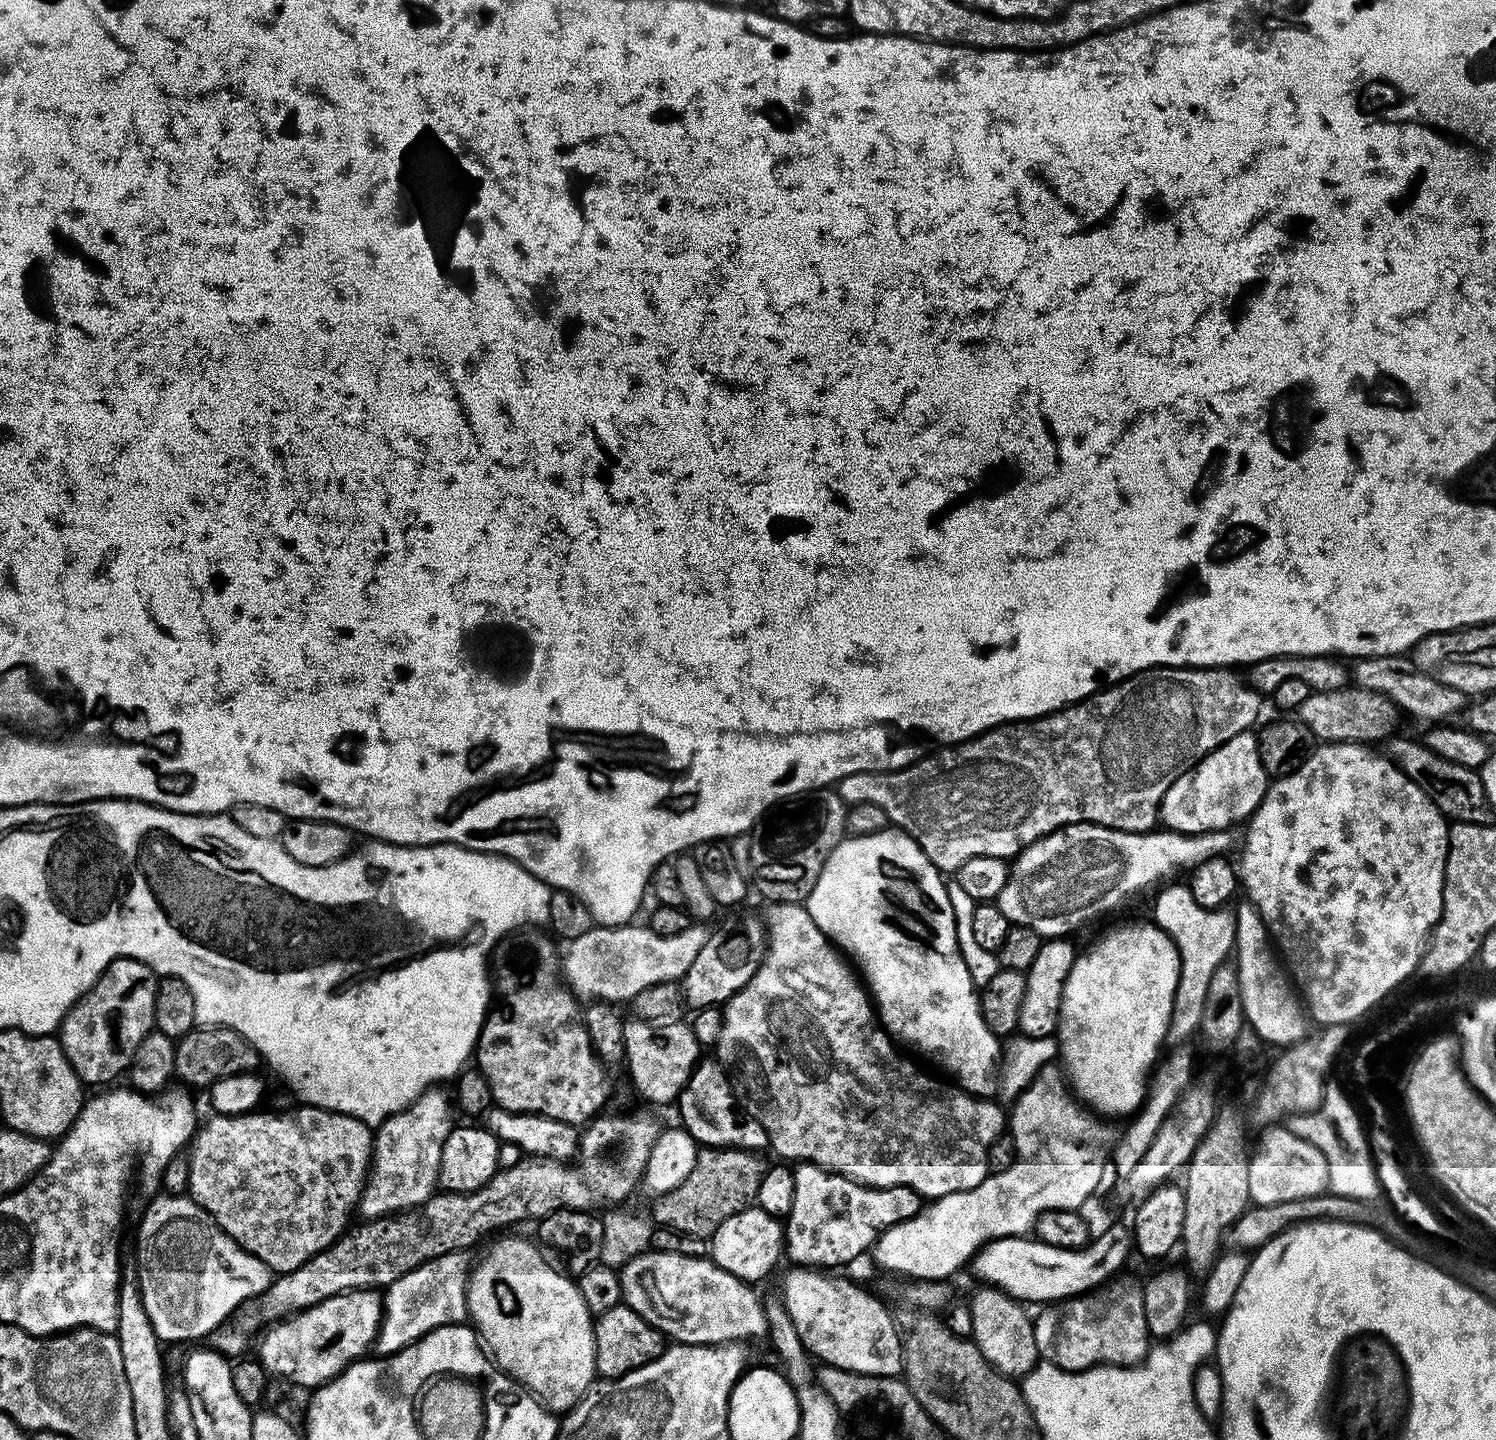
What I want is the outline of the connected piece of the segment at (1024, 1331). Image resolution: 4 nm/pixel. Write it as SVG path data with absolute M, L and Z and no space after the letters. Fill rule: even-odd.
M984 1286L970 1299L974 1330L971 1340L982 1350L986 1362L992 1368L997 1368L1003 1376L1009 1378L1023 1378L1036 1367L1041 1359L1041 1345L1034 1342L1032 1329L1033 1317L1024 1313L1024 1304L1019 1300L1011 1300L999 1288ZM1040 1356L1040 1357L1039 1357Z

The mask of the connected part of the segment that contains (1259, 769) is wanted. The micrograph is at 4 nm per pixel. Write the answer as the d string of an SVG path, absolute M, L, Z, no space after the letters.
M1249 730L1230 738L1222 746L1218 746L1209 752L1190 774L1185 774L1180 779L1174 781L1170 790L1160 803L1159 819L1165 829L1177 833L1197 834L1204 832L1218 832L1231 829L1231 824L1247 821L1256 807L1262 802L1262 798L1268 792L1270 777L1262 766L1260 757L1260 742L1255 731Z

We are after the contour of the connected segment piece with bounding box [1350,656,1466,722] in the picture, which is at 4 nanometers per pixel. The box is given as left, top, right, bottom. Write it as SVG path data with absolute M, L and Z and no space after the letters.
M1366 656L1355 661L1350 676L1355 687L1365 688L1371 692L1382 694L1396 704L1401 713L1409 712L1420 720L1434 720L1430 722L1444 722L1447 716L1455 712L1463 713L1466 708L1466 693L1454 690L1454 686L1446 686L1426 674L1415 671L1411 663L1402 662L1400 656Z

